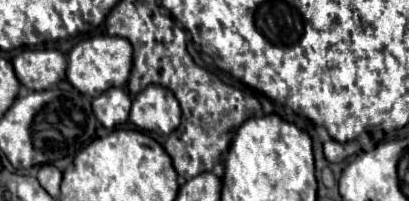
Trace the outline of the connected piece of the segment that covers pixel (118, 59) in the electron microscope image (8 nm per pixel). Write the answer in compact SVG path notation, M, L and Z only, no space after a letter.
M95 36L79 42L71 52L69 52L69 68L67 68L67 80L77 88L81 94L89 96L99 96L105 92L105 88L111 86L125 86L129 80L131 72L131 62L133 62L133 50L129 40L119 38L119 36Z

